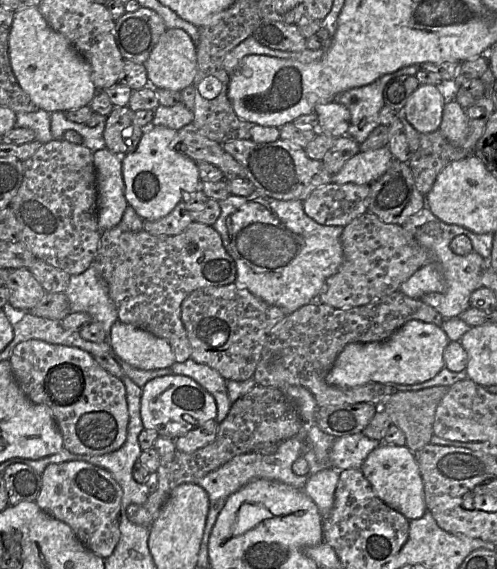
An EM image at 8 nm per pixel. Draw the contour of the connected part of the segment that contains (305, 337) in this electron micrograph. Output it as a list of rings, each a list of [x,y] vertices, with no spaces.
[[[396,290],[389,295],[378,298],[366,305],[351,308],[334,308],[312,301],[301,306],[280,321],[270,332],[264,344],[260,360],[256,366],[252,379],[259,386],[282,390],[288,386],[302,386],[307,388],[314,396],[319,408],[328,405],[371,403],[381,406],[396,391],[395,385],[369,382],[352,388],[331,386],[326,382],[326,375],[333,367],[339,353],[349,343],[381,342],[388,339],[406,322],[411,320],[423,321],[441,326],[444,317],[433,307],[421,299],[414,299]]]

